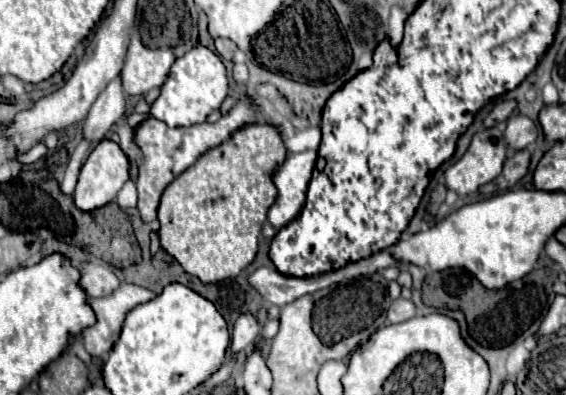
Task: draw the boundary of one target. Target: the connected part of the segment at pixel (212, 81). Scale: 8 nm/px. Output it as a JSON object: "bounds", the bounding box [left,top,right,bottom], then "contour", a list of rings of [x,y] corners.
{"bounds":[151,46,227,126],"contour":[[[195,46],[171,66],[161,96],[151,104],[151,116],[163,120],[167,126],[193,126],[221,106],[227,96],[227,74],[221,58],[205,46]]]}

